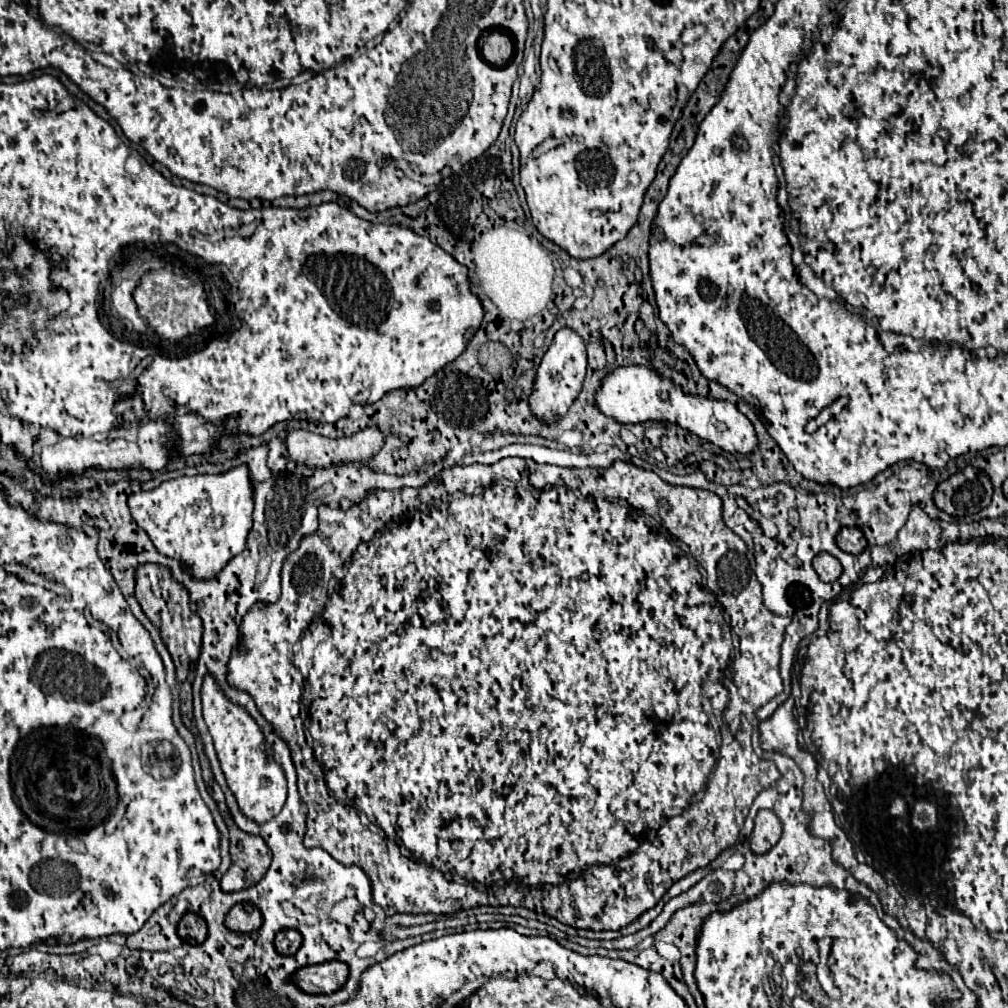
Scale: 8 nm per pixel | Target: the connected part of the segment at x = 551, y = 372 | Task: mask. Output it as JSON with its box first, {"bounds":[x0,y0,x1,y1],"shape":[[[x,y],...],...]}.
{"bounds":[529,327,587,423],"shape":[[[569,327],[559,329],[537,369],[535,391],[529,399],[531,411],[535,413],[535,417],[539,417],[543,423],[551,423],[551,421],[557,421],[561,415],[565,415],[567,409],[571,407],[571,403],[581,393],[585,367],[587,367],[587,353],[585,353],[583,339]]]}

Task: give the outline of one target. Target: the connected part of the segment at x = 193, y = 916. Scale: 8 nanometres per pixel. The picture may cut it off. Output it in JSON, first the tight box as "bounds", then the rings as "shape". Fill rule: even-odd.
{"bounds":[177,913,207,945],"shape":[[[185,913],[183,919],[179,921],[177,933],[181,941],[187,941],[189,945],[201,945],[207,937],[207,923],[197,913]]]}

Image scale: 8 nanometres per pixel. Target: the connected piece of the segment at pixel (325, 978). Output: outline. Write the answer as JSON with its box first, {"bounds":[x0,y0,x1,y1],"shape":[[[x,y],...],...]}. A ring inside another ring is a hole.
{"bounds":[295,961,349,995],"shape":[[[341,961],[319,963],[311,967],[303,967],[295,973],[295,983],[301,991],[317,995],[317,993],[335,993],[347,981],[349,965]]]}

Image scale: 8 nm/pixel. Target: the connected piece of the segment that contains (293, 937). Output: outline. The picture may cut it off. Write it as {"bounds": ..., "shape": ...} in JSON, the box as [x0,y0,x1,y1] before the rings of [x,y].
{"bounds":[275,929,303,955],"shape":[[[283,929],[275,935],[275,949],[281,955],[295,955],[301,943],[303,943],[303,937],[297,929]]]}

